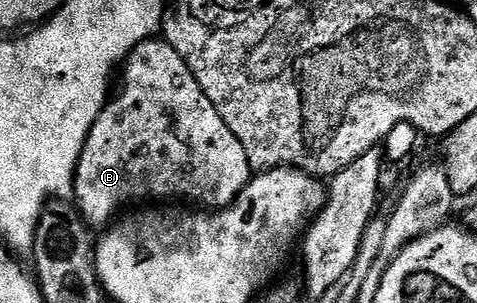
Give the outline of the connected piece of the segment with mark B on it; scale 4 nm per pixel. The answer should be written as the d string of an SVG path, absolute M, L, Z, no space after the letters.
M148 40L127 57L122 69L123 83L97 116L76 164L73 202L79 217L88 227L103 228L126 202L138 198L192 198L204 202L207 208L229 205L247 187L253 171L241 140L229 132L183 57L166 40Z

